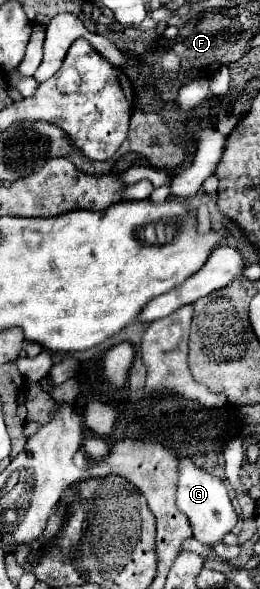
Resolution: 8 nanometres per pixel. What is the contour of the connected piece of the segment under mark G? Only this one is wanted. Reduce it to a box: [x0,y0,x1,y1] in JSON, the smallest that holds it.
[177,457,237,545]

